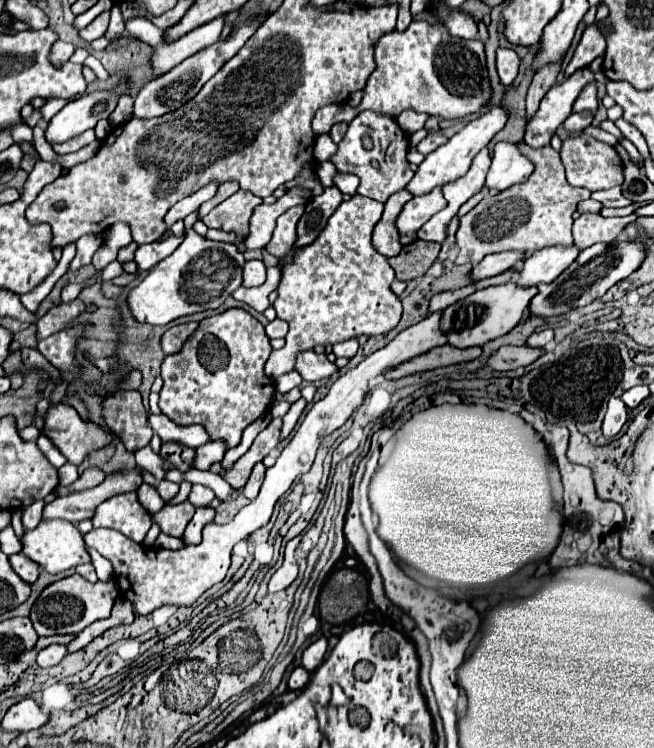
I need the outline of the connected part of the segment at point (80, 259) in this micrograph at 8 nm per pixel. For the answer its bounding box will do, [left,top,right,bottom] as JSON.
[69,235,103,271]

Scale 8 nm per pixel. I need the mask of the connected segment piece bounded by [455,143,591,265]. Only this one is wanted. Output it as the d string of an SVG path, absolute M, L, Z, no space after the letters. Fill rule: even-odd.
M521 143L521 151L535 163L535 171L525 183L501 191L499 197L485 197L477 207L463 215L457 231L457 265L475 265L489 253L501 253L511 249L533 253L551 245L573 245L571 215L581 199L591 197L591 191L575 189L567 183L560 154L550 144L536 150Z

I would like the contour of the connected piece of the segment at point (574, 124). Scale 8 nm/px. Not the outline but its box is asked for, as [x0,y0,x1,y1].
[565,111,595,133]

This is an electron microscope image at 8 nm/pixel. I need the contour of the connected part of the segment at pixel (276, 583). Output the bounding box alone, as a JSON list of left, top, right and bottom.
[269,537,301,593]

